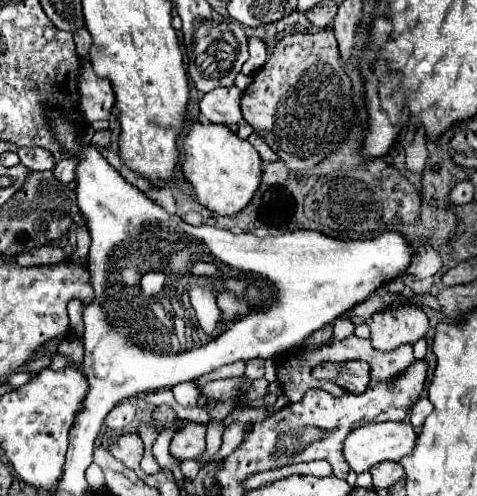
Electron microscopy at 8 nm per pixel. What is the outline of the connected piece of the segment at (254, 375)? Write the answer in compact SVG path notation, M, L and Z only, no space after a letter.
M261 358L253 359L246 364L245 376L251 380L264 377L265 360Z

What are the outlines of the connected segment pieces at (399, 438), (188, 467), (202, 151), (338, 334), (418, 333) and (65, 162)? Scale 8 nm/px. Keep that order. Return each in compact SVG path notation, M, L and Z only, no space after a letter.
M381 422L381 424L367 424L361 426L357 430L353 430L353 434L349 434L349 438L345 440L345 460L349 462L351 470L355 472L367 472L371 466L383 462L383 460L399 460L403 456L409 456L413 446L417 442L417 432L413 430L413 426L409 422Z
M185 460L185 462L181 462L179 468L183 470L183 474L185 474L187 480L193 480L203 466L201 466L201 462L197 462L197 460Z
M195 122L185 138L185 178L193 184L197 200L201 206L209 208L219 216L233 216L241 212L253 200L257 186L261 186L261 158L257 150L247 142L237 138L223 124Z
M341 318L341 320L337 320L333 326L335 326L335 340L347 338L347 336L351 336L351 334L355 332L355 322L353 322L353 318Z
M403 302L399 306L389 306L381 312L375 312L369 318L371 344L377 350L393 350L399 344L415 344L421 336L427 334L429 318L421 306Z
M63 158L63 160L57 162L53 174L55 174L61 182L69 184L71 180L75 180L75 164L77 164L75 158Z

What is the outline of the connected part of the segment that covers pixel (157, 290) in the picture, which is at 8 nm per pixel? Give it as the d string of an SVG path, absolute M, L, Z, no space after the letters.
M153 270L153 274L145 274L145 278L141 278L141 294L145 294L145 298L161 294L161 286L165 286L165 270Z

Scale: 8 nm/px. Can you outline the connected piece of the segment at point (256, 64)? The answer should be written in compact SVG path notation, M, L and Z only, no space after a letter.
M249 38L249 60L243 64L243 74L259 70L267 62L267 48L259 38Z

